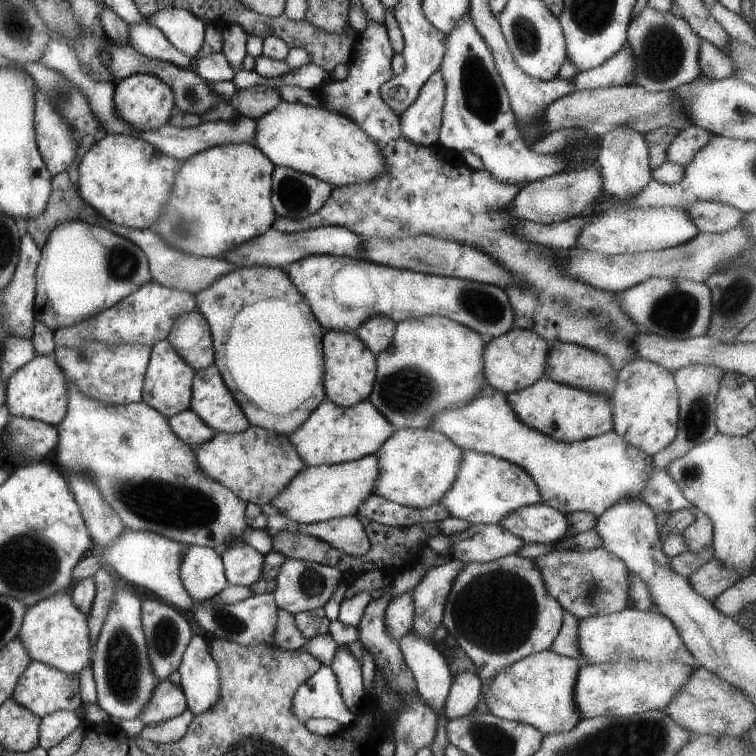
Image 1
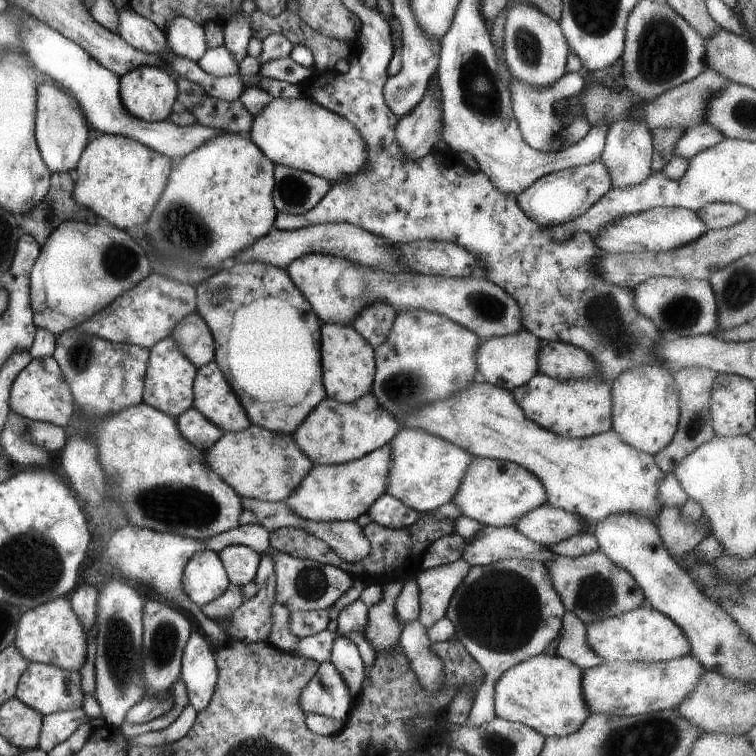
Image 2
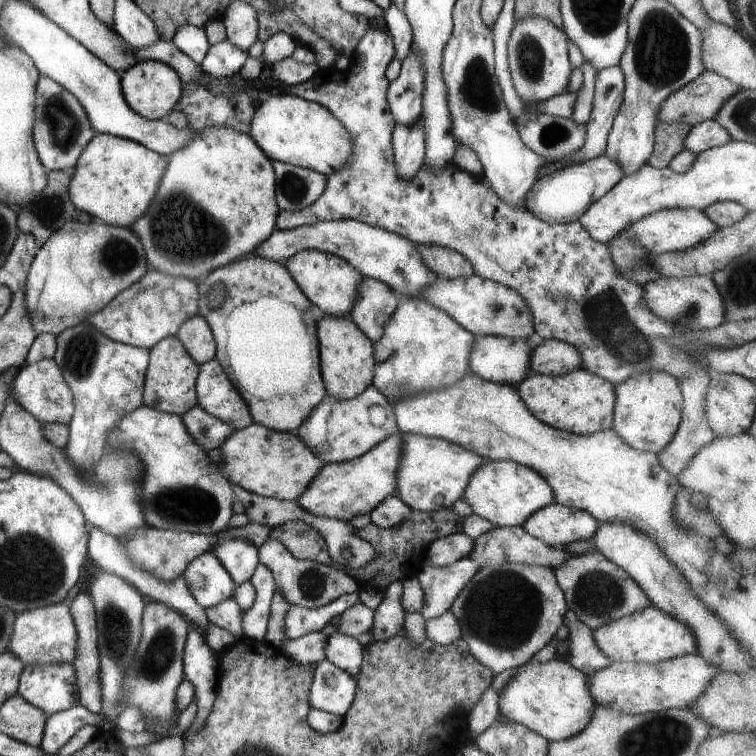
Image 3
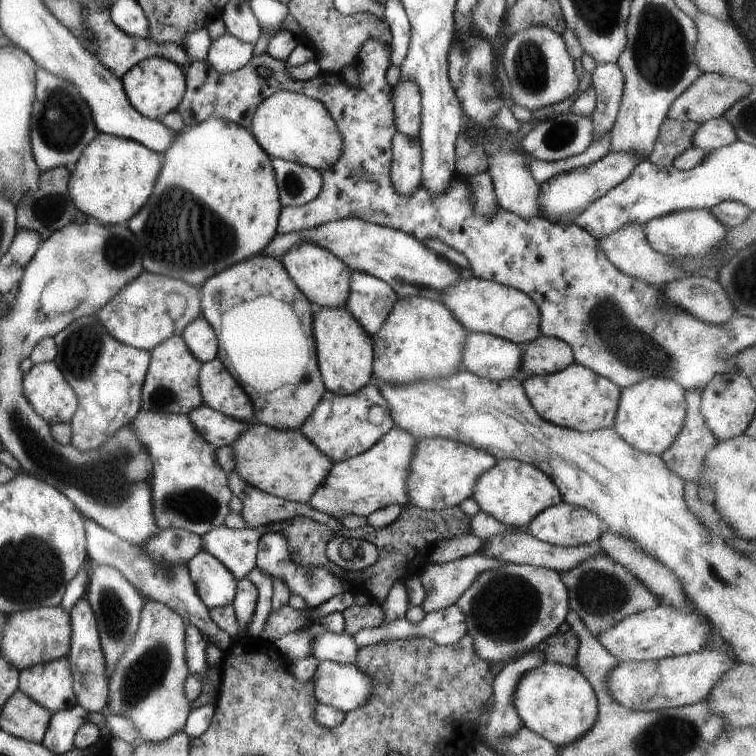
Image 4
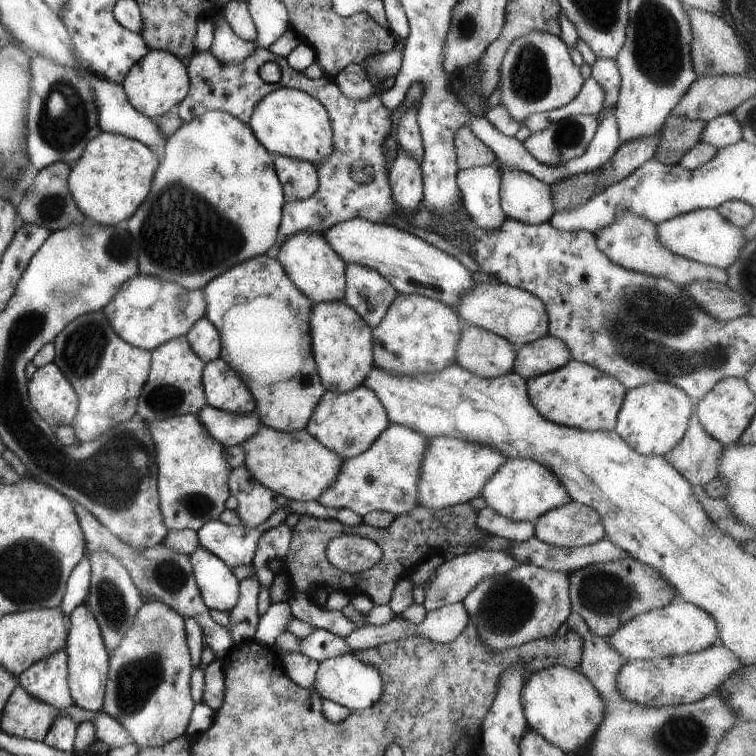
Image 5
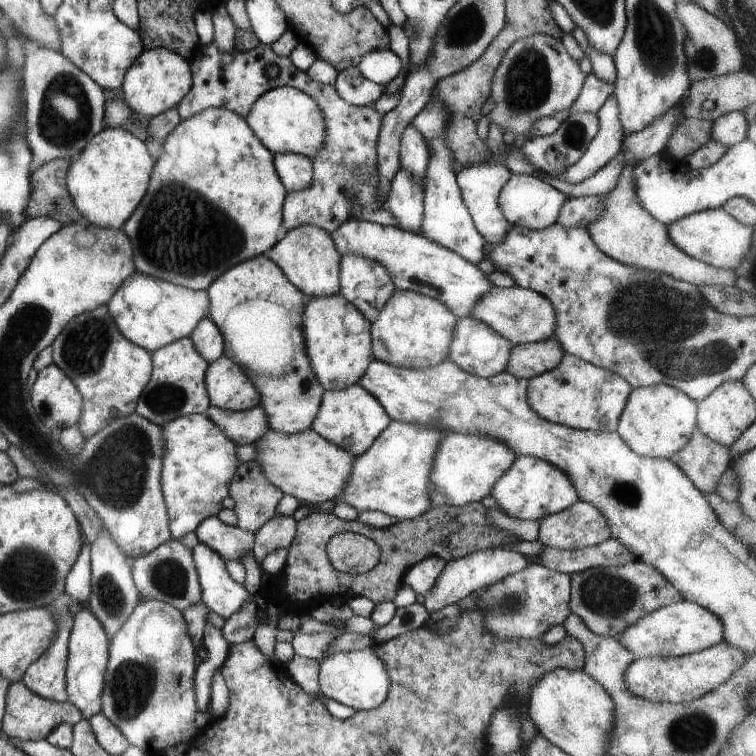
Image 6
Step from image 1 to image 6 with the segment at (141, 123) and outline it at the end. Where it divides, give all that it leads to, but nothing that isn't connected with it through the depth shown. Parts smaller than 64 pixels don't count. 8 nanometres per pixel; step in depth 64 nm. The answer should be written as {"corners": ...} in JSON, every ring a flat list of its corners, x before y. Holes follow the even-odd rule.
{"corners":[[166,48,143,49,123,75,119,93,125,104,135,114,147,119,176,106,191,86,191,68,188,62]]}

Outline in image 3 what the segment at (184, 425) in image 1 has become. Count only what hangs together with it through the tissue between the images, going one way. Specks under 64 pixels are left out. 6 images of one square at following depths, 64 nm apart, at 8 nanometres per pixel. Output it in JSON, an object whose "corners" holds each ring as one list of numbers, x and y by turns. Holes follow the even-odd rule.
{"corners":[[197,405,180,417,191,440,197,442,197,446,201,446,205,452,219,448,219,444,234,431,229,424,213,418]]}

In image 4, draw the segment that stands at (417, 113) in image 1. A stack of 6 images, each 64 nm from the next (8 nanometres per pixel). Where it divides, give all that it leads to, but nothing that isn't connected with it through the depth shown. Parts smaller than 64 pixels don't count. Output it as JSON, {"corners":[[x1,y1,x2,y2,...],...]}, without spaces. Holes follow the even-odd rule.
{"corners":[[393,131,389,141,392,150,390,164,391,182,397,194,409,196,420,184,421,148,418,140,407,140]]}

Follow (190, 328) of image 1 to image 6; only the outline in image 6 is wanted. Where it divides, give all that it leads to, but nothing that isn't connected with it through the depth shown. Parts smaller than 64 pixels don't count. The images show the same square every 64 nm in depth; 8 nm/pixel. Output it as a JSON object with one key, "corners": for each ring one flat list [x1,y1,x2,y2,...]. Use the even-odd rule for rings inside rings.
{"corners":[[205,317,197,322,189,334,193,348,208,363,226,353,225,340,220,330,208,317]]}

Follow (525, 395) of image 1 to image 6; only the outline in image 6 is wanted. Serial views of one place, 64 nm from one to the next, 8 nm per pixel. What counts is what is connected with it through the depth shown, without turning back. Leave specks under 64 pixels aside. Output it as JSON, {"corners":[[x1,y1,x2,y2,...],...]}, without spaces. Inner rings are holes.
{"corners":[[565,353,561,362,526,381,526,400,543,420,573,429,595,432,616,430,619,414,632,388,617,374]]}

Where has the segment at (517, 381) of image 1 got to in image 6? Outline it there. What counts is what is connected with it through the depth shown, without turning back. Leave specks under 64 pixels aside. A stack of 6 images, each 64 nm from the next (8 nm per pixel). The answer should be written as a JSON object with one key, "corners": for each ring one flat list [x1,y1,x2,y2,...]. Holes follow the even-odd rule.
{"corners":[[465,315,457,319,457,324,453,326,453,340,449,343,448,360,467,374,479,378,489,378,505,370,512,345,512,342,497,334,489,326,485,326,483,322,477,322,475,318]]}

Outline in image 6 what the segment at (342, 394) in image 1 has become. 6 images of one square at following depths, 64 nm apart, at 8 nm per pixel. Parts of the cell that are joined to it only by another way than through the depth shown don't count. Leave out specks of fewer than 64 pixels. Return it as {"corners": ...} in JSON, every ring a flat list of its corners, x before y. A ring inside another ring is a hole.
{"corners":[[339,294,310,297,301,314,301,332,311,372,323,390,357,384,372,359,370,322]]}

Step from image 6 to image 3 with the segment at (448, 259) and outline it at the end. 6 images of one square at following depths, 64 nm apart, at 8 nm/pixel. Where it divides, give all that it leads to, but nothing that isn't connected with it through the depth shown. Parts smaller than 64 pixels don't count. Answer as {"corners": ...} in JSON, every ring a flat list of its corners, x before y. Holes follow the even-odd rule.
{"corners":[[354,220,321,221,285,231,275,229,269,234,269,238,265,238,253,252,249,252,249,255,284,265,285,261,299,250,318,250,338,256,348,262,361,276,374,278,390,286,400,298,417,296,421,294,421,290,425,290,425,286,433,284,440,278,423,264,413,242,397,234,389,234,387,230,371,228]]}

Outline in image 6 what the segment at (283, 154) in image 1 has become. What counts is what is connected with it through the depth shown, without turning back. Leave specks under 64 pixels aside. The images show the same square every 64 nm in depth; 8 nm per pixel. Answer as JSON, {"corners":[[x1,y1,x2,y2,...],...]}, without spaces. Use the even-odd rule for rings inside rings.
{"corners":[[281,85,260,94,245,119,259,142,272,153,293,153,313,158,325,142,326,123,321,108,307,93,290,86]]}

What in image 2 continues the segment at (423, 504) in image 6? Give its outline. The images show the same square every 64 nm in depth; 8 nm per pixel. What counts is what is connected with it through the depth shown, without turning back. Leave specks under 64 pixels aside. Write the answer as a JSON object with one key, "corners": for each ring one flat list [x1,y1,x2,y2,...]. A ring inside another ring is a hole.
{"corners":[[389,442,361,458,338,465,313,465,297,482,297,488,281,500,297,518,319,521,354,520,365,513,371,503,384,497,389,466]]}

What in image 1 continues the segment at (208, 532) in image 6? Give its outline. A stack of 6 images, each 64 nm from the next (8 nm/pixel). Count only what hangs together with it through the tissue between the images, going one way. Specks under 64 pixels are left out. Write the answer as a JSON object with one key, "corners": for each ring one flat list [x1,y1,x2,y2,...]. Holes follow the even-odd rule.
{"corners":[[247,545,229,546,219,553,228,584,249,586,261,577,263,554]]}

